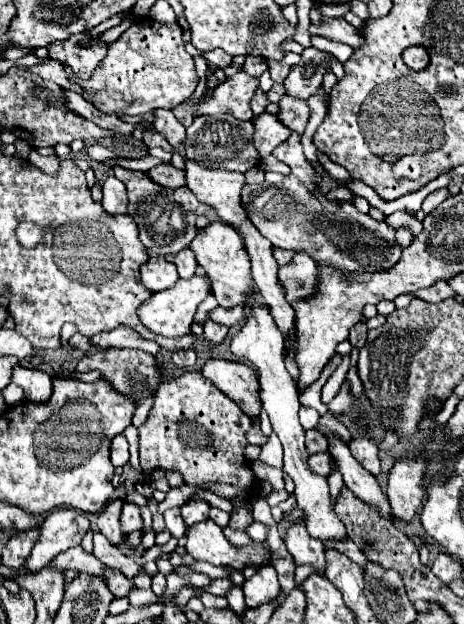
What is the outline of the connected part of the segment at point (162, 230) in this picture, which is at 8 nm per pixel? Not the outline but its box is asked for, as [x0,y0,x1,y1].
[114,166,210,256]

